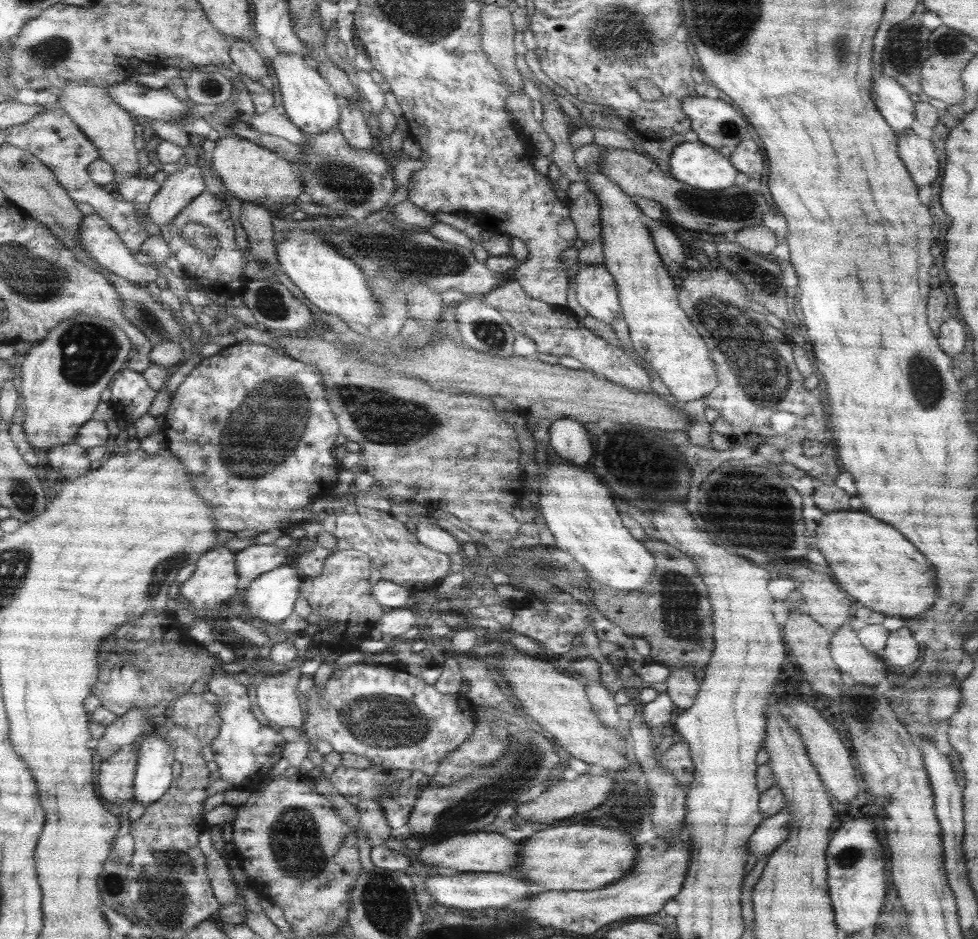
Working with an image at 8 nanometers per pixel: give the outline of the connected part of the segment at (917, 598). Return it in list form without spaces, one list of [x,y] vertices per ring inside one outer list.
[[[820,486],[814,502],[826,514],[818,524],[818,548],[830,564],[834,580],[862,606],[886,616],[920,618],[936,602],[936,572],[932,564],[896,528],[864,512],[850,510],[850,496],[836,486]]]

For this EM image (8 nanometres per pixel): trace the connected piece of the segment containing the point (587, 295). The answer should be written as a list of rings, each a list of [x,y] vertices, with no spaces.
[[[582,265],[573,280],[575,297],[586,312],[610,324],[621,310],[614,277],[602,265]]]

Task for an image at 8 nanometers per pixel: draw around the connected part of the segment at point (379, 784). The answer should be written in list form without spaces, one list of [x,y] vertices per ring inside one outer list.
[[[340,765],[328,777],[328,780],[336,788],[336,792],[342,796],[358,796],[360,800],[383,801],[390,819],[391,829],[398,829],[408,823],[413,806],[417,801],[416,798],[419,797],[418,792],[422,790],[422,788],[418,788],[418,782],[425,782],[425,780],[420,780],[422,776],[424,774],[421,771],[413,771],[408,780],[394,781],[392,777],[388,776],[388,772],[376,768],[374,765],[367,769],[347,768]]]

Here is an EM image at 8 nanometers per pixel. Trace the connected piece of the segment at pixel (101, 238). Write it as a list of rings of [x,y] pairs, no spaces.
[[[95,213],[86,215],[82,219],[79,230],[79,241],[86,249],[86,252],[103,268],[120,276],[134,285],[153,289],[154,282],[158,276],[157,269],[152,265],[140,264],[135,254],[120,240],[117,232],[101,216]]]

